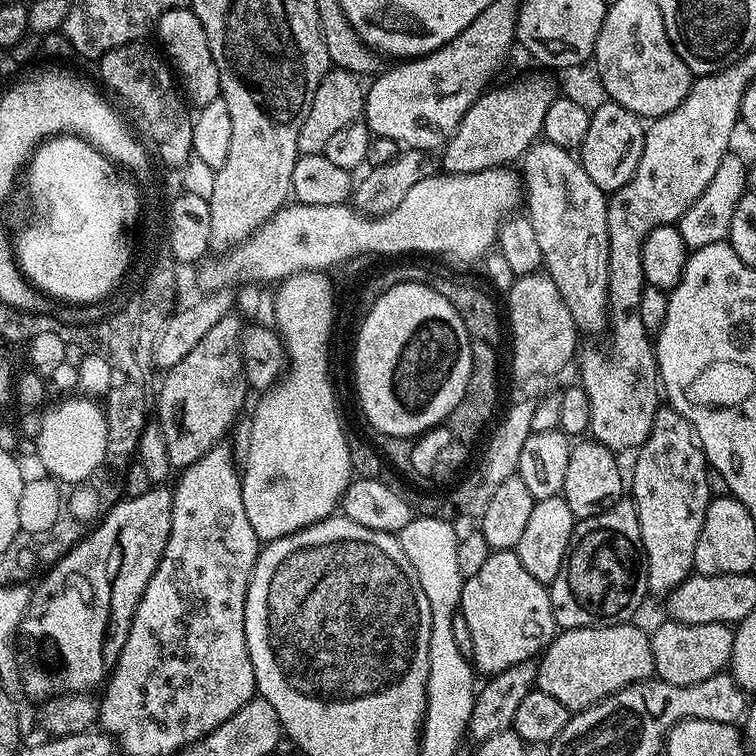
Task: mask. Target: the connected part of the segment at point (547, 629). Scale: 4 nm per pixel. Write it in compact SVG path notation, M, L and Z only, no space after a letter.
M496 550L486 558L485 564L478 569L478 574L467 577L464 588L460 592L459 615L462 624L468 627L468 640L472 643L470 659L477 673L495 674L514 666L518 662L539 657L548 647L552 637L556 635L556 619L552 613L552 598L549 589L533 578L526 566L517 558L515 551Z

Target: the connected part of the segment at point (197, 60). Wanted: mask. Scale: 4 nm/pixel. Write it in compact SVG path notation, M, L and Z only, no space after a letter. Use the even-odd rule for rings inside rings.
M191 7L166 10L166 14L162 14L162 18L156 23L154 32L155 35L160 35L159 47L174 69L178 87L187 103L199 109L206 106L206 102L219 100L218 66L214 62L214 54L210 54L210 42L206 42L206 30L202 30L198 14L194 14Z

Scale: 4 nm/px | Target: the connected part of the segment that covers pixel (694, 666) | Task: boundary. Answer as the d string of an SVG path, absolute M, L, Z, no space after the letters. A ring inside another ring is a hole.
M671 618L665 621L650 632L654 672L659 679L674 686L694 686L731 665L734 631L729 625L718 622L683 624Z

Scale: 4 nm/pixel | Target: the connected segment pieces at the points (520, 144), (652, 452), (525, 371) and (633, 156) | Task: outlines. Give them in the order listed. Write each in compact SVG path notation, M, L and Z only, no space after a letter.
M536 76L520 80L517 84L508 84L505 88L498 88L494 92L492 91L485 91L483 96L479 96L474 101L470 106L470 110L466 110L462 122L456 128L456 133L449 138L447 144L443 145L443 171L445 173L453 176L458 174L474 174L475 172L490 170L491 168L503 168L519 161L527 148L541 139L544 131L546 110L550 110L550 106L558 99L556 84L548 76Z
M667 406L656 409L650 434L635 456L636 465L632 468L632 476L630 472L630 499L636 506L638 530L642 530L644 561L648 567L648 591L653 597L656 595L664 598L686 577L693 575L694 546L698 542L698 534L702 534L702 522L706 518L710 499L708 493L710 469L690 422L682 418L682 414Z
M547 271L517 276L506 293L506 299L506 320L512 323L512 368L522 379L552 376L571 362L572 355L574 360L578 329L562 294L558 294L558 286L554 286Z
M603 102L590 112L590 130L586 130L586 138L580 143L578 159L580 165L590 174L594 186L598 186L605 194L616 192L638 170L638 158L642 158L642 146L646 124L641 117L635 116L620 104Z

